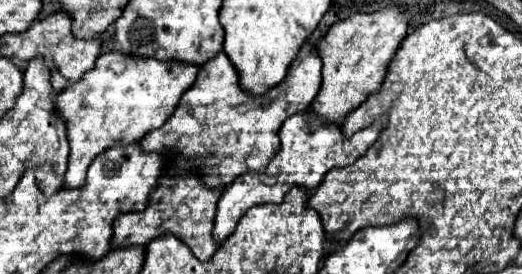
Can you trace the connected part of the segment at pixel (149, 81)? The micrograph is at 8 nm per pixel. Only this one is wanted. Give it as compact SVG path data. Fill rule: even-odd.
M119 49L103 53L89 73L85 73L79 81L65 87L63 93L57 97L57 111L67 121L67 137L71 147L69 167L67 167L63 187L69 187L69 189L81 187L85 183L87 167L91 165L95 155L113 147L115 141L133 143L133 141L139 141L151 129L161 127L169 119L169 115L175 111L185 89L193 85L193 79L197 79L197 71L199 71L199 65L181 63L181 61L159 61L153 57L135 57Z

